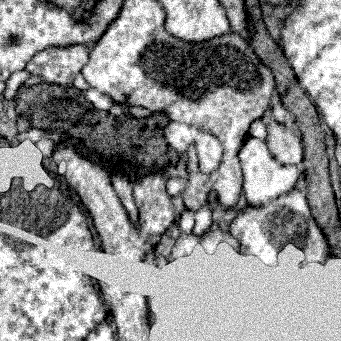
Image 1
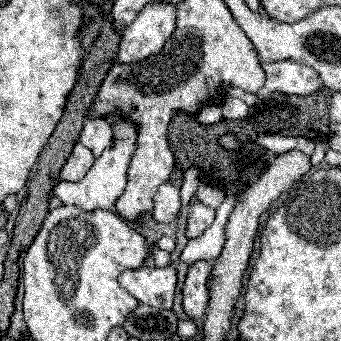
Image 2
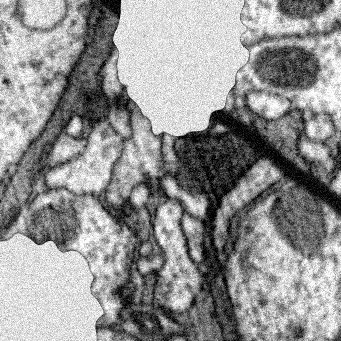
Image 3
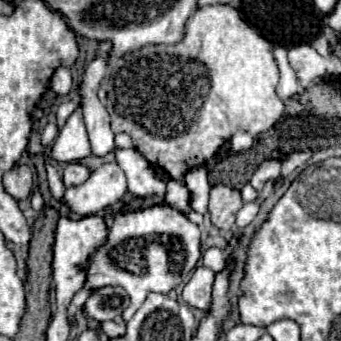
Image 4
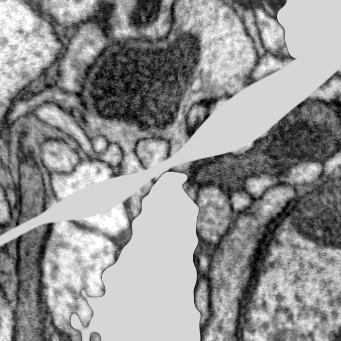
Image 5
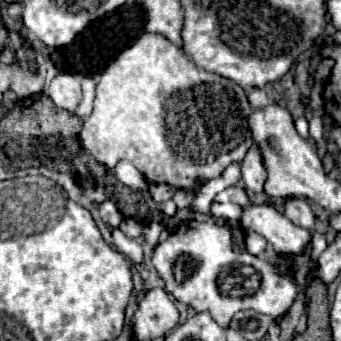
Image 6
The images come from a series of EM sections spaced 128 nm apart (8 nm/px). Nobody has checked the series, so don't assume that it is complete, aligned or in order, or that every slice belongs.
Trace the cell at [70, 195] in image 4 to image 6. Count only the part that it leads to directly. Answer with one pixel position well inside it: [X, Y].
[288, 240]

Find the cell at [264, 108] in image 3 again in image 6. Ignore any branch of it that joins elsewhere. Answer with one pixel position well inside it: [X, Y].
[63, 90]

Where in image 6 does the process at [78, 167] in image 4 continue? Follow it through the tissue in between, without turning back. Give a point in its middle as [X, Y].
[295, 210]

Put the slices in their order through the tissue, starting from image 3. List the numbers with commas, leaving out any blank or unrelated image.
3, 2, 1, 5, 4, 6

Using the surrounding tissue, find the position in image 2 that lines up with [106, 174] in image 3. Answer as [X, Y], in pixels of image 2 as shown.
[126, 174]

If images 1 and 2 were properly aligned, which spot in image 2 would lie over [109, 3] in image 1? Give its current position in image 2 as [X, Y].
[231, 9]

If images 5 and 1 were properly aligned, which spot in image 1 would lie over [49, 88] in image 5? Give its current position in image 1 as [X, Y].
[297, 95]

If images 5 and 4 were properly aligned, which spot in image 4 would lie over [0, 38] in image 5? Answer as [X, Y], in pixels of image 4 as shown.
[25, 37]

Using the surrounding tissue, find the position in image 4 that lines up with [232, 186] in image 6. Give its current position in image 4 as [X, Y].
[130, 164]

